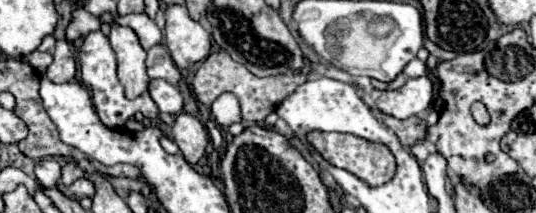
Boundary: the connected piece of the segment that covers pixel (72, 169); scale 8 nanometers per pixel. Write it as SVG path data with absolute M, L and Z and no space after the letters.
M67 162L61 172L63 172L63 174L61 174L61 184L63 184L63 186L71 186L77 178L83 178L83 176L85 176L85 172L83 172L77 164L73 164L73 162Z

